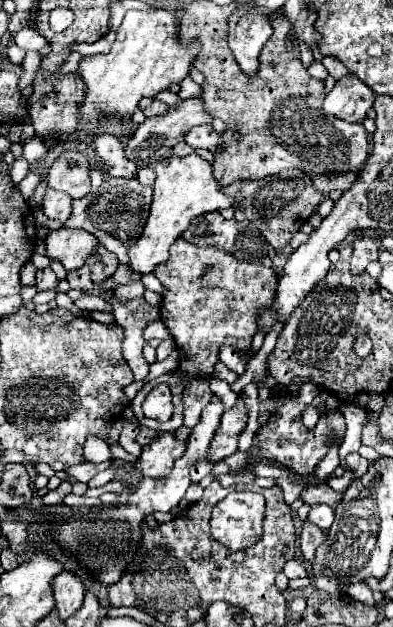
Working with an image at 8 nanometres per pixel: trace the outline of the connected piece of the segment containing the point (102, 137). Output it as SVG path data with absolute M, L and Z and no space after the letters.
M98 134L94 136L96 140L96 154L98 158L112 166L108 170L104 170L104 174L108 174L110 178L136 178L138 174L138 168L130 168L130 162L122 150L122 144L116 136L112 134Z

